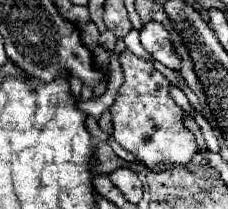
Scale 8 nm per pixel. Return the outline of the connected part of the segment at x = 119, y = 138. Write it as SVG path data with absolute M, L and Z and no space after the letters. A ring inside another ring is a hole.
M123 51L119 55L119 63L125 81L115 97L115 103L111 105L115 141L127 151L135 153L147 167L155 167L159 163L187 165L197 153L195 137L185 127L181 107L173 101L169 93L169 81L153 67L151 61L141 59L131 51Z

